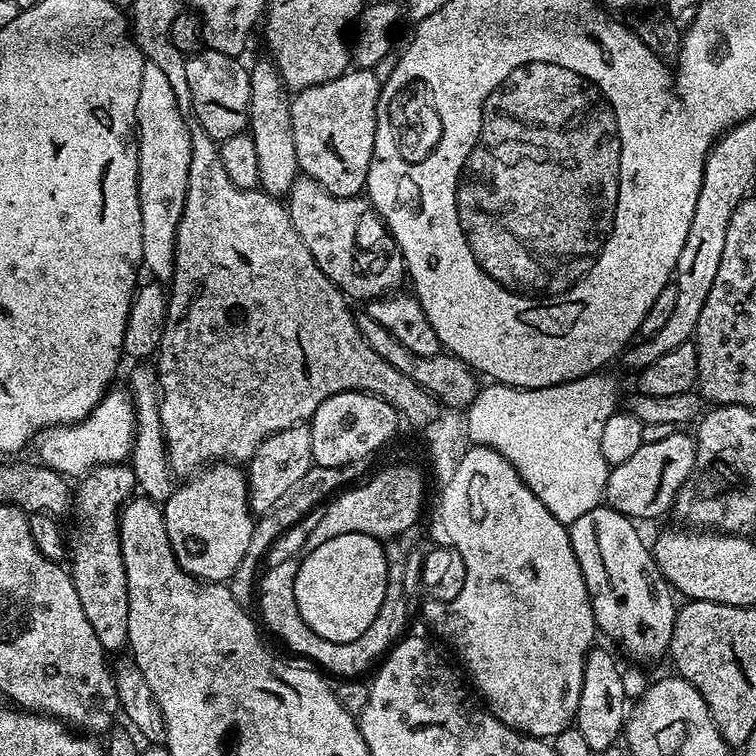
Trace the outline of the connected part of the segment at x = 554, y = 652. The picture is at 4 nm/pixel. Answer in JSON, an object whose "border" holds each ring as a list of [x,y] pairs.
{"border":[[[469,447],[454,476],[450,481],[442,485],[444,493],[440,496],[438,511],[444,516],[444,528],[448,528],[448,536],[456,540],[456,548],[464,552],[464,560],[468,560],[468,588],[464,588],[464,596],[448,608],[448,612],[427,614],[426,620],[432,623],[432,628],[460,655],[464,663],[463,671],[468,671],[467,679],[476,683],[478,691],[484,695],[483,703],[489,712],[496,716],[506,726],[510,726],[515,732],[522,732],[537,738],[555,738],[559,732],[566,731],[575,721],[578,710],[578,698],[582,694],[582,674],[584,673],[584,659],[588,656],[594,641],[597,639],[598,629],[594,622],[594,610],[590,606],[590,598],[586,590],[586,582],[582,578],[582,570],[578,566],[578,558],[574,558],[574,548],[568,537],[568,528],[546,506],[542,506],[539,498],[532,493],[522,482],[522,478],[514,470],[514,466],[502,454],[498,454],[493,448]]]}

